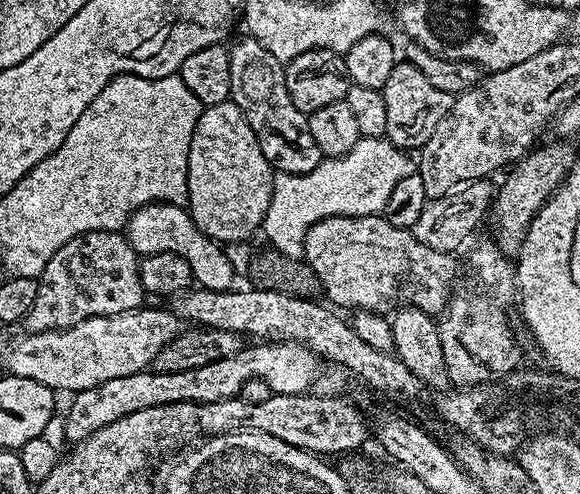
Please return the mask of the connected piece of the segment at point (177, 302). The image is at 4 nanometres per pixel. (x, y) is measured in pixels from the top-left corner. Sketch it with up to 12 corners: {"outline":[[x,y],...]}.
{"outline":[[181,291],[178,319],[301,343],[397,403],[423,384],[313,297]]}

